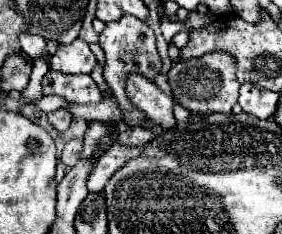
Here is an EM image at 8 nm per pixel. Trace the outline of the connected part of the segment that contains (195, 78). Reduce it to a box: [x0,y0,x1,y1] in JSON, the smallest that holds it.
[168,53,240,115]

